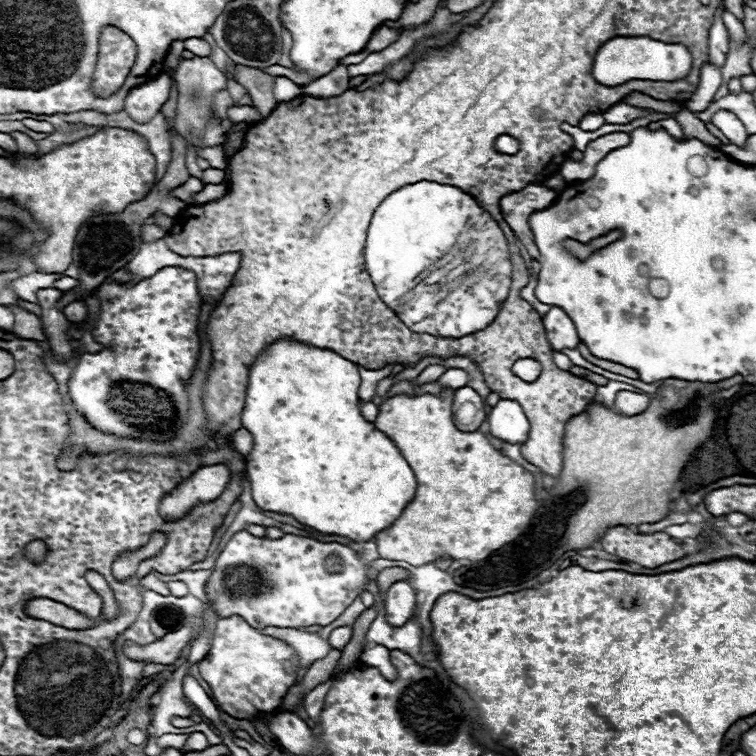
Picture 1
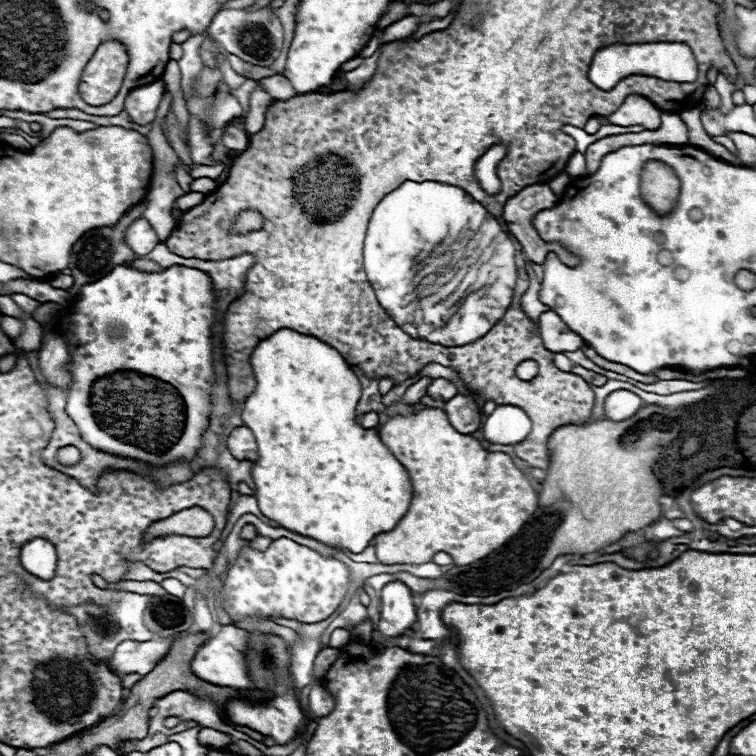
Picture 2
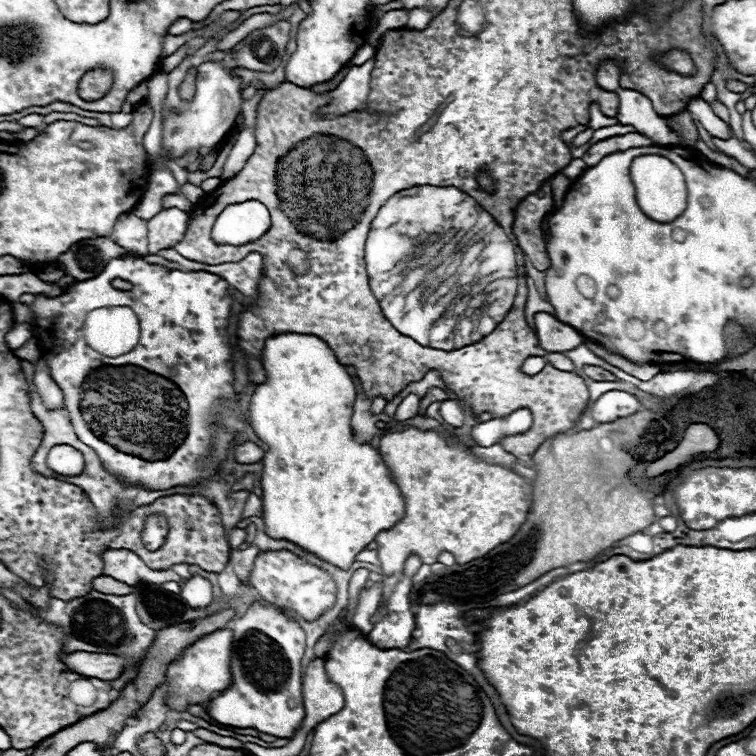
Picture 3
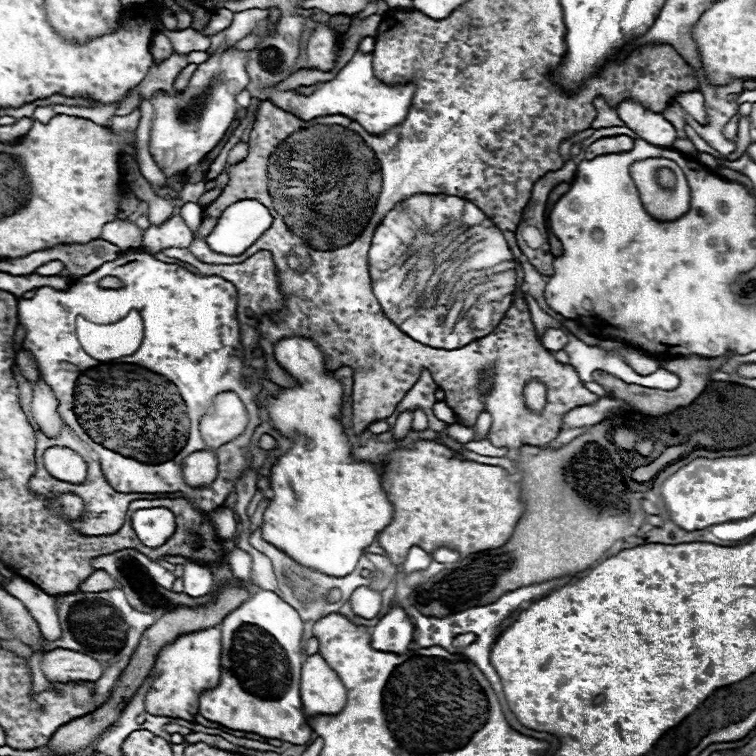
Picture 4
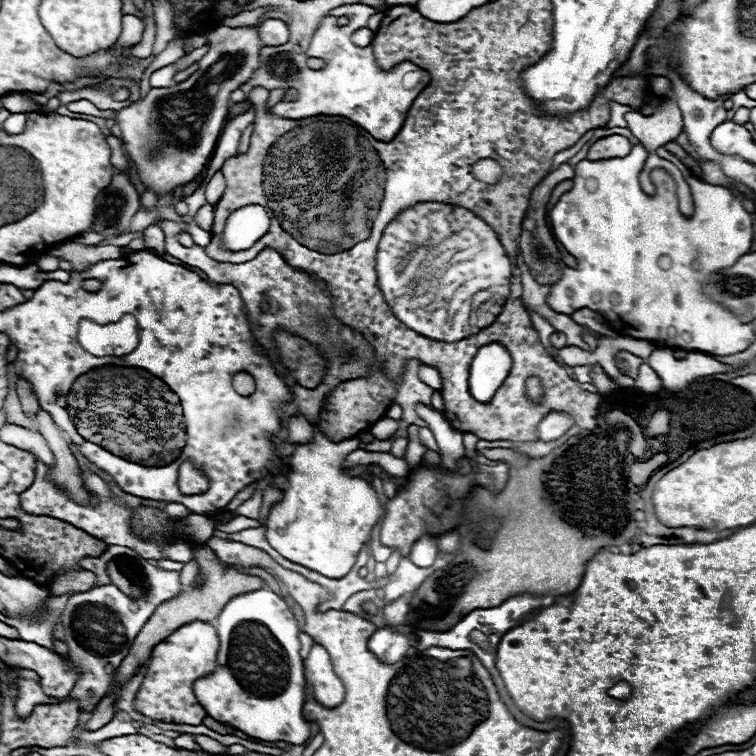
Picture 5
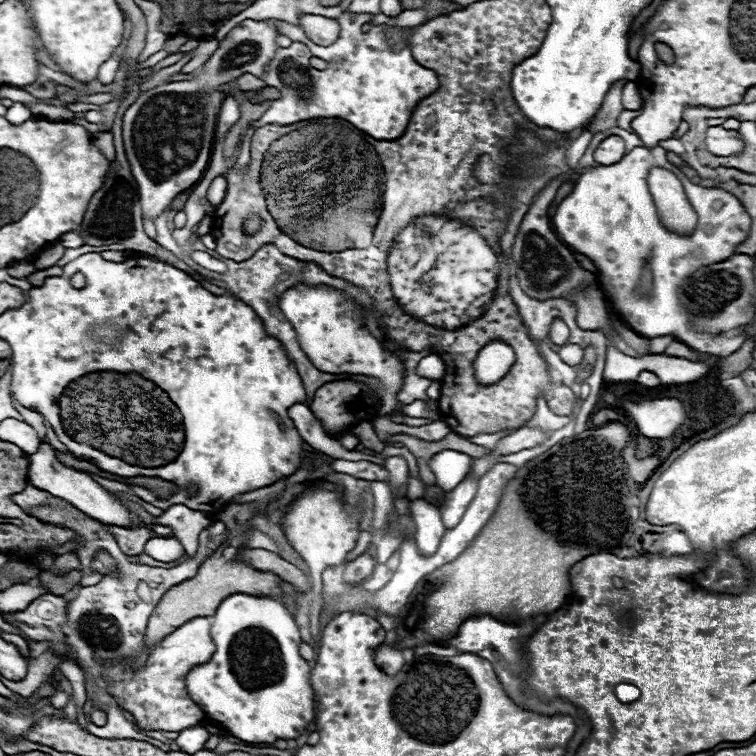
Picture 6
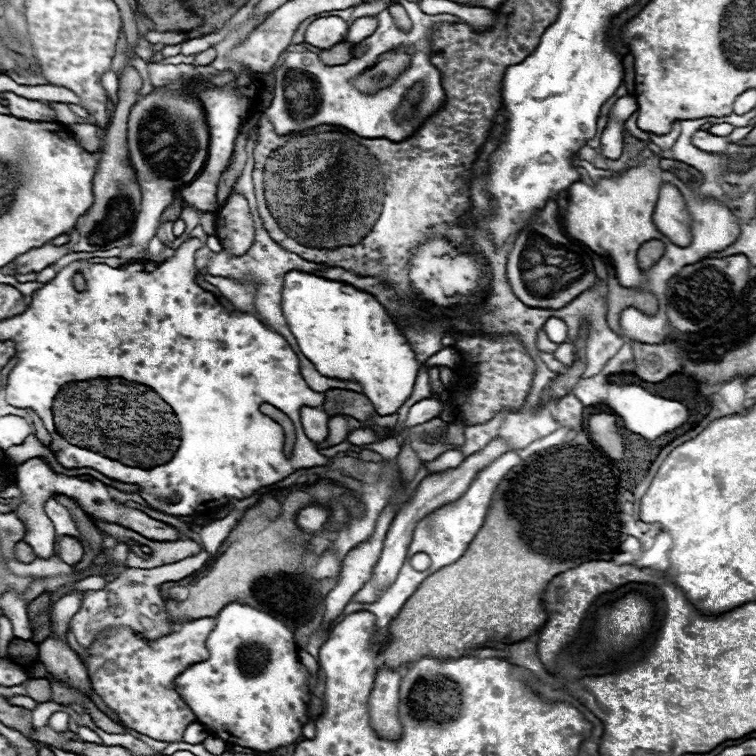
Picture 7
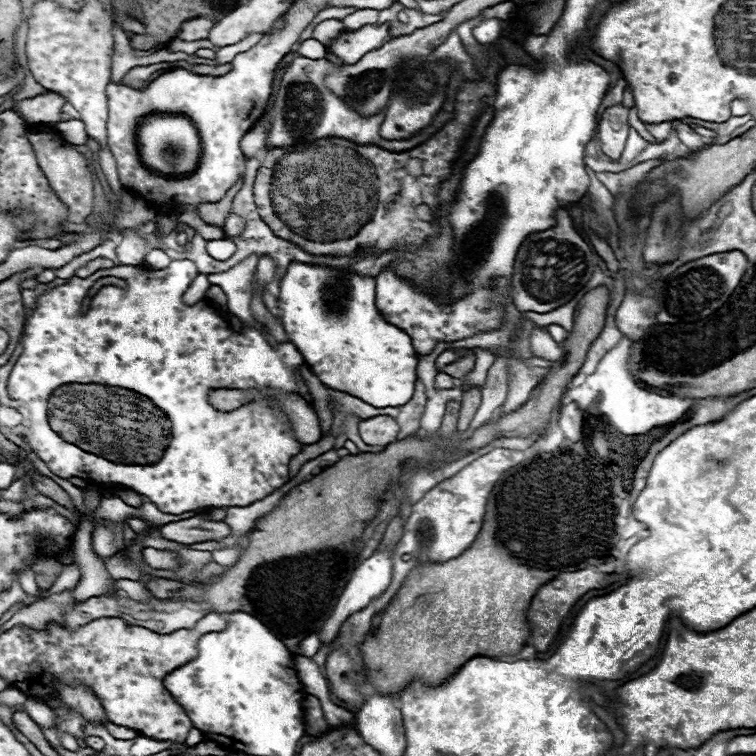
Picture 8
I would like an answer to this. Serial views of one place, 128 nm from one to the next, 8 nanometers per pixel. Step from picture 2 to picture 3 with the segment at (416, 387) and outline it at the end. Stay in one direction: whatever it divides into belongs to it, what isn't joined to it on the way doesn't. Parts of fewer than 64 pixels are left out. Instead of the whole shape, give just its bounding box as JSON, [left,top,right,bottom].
[394,394,420,422]

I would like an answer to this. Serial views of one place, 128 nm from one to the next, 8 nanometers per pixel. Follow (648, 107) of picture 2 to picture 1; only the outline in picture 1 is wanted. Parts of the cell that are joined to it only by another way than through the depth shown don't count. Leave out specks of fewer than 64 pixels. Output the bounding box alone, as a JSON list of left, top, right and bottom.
[604,102,648,124]

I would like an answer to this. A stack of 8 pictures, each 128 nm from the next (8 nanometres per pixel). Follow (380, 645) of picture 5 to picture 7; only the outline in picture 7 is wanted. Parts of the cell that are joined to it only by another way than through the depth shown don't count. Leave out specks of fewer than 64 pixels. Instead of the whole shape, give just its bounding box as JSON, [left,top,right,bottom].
[368,668,400,742]

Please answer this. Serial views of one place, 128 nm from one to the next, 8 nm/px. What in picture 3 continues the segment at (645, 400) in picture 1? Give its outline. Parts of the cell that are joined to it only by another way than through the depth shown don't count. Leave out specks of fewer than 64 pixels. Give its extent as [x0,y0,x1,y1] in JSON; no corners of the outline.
[590,390,642,422]

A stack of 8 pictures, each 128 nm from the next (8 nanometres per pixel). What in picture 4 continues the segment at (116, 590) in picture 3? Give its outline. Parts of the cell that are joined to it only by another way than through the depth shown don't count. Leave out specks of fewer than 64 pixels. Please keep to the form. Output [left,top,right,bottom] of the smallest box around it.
[78,570,114,592]

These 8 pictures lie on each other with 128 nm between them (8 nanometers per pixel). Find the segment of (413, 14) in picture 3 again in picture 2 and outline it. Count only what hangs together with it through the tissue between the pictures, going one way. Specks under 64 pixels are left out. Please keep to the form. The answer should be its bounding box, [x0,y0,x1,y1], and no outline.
[382,16,418,42]

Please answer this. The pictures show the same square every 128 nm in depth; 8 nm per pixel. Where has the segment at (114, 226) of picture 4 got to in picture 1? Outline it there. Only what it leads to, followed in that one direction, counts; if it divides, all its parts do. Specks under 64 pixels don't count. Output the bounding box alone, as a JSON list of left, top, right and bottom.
[140,224,166,242]

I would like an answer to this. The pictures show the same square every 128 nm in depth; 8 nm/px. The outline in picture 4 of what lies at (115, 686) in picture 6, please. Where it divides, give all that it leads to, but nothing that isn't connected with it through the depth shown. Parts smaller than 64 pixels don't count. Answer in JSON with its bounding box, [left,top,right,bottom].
[144,626,222,722]

